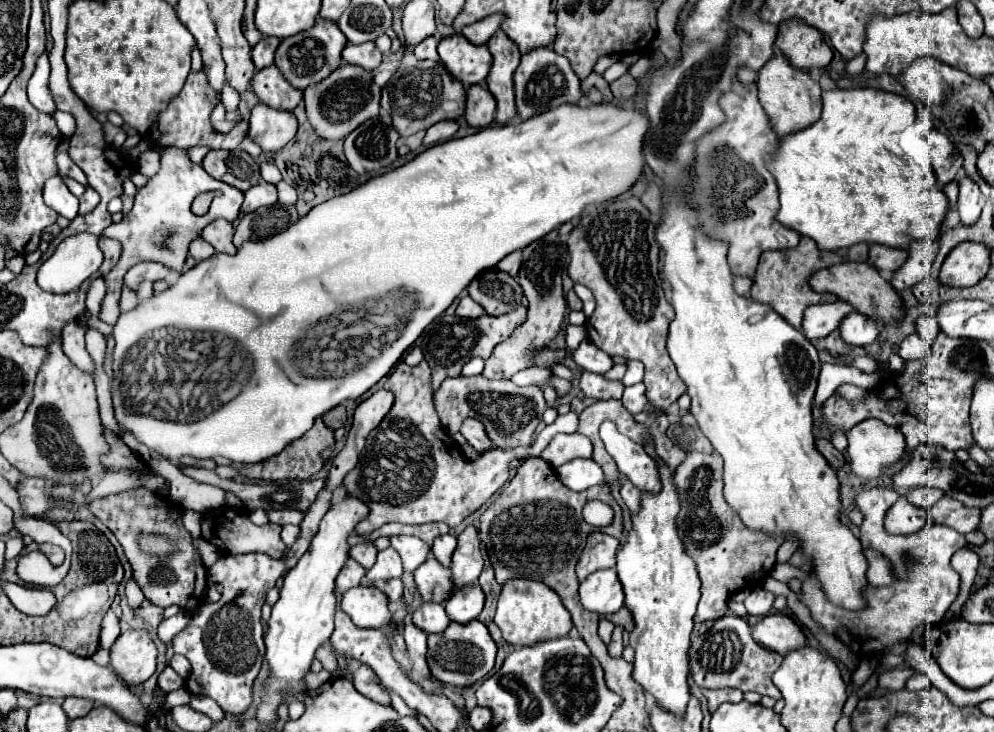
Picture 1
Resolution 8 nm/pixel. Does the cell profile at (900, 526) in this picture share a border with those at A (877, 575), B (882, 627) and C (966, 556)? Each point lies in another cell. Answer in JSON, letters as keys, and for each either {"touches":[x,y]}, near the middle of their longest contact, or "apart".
{"A":"apart","B":{"touches":[898,534]},"C":"apart"}

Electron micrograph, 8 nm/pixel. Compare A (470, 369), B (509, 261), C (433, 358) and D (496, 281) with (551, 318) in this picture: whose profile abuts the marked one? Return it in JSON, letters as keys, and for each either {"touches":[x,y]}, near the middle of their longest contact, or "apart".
{"A":{"touches":[484,366]},"B":{"touches":[520,263]},"C":{"touches":[511,333]},"D":{"touches":[520,285]}}

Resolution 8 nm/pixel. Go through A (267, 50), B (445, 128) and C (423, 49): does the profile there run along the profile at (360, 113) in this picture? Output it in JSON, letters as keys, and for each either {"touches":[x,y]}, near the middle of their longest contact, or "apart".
{"A":"apart","B":"apart","C":"apart"}

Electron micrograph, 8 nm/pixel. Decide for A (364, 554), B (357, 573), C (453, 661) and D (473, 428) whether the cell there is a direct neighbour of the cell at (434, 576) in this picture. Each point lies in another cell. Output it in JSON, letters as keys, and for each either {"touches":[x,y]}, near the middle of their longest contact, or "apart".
{"A":"apart","B":"apart","C":"apart","D":"apart"}

